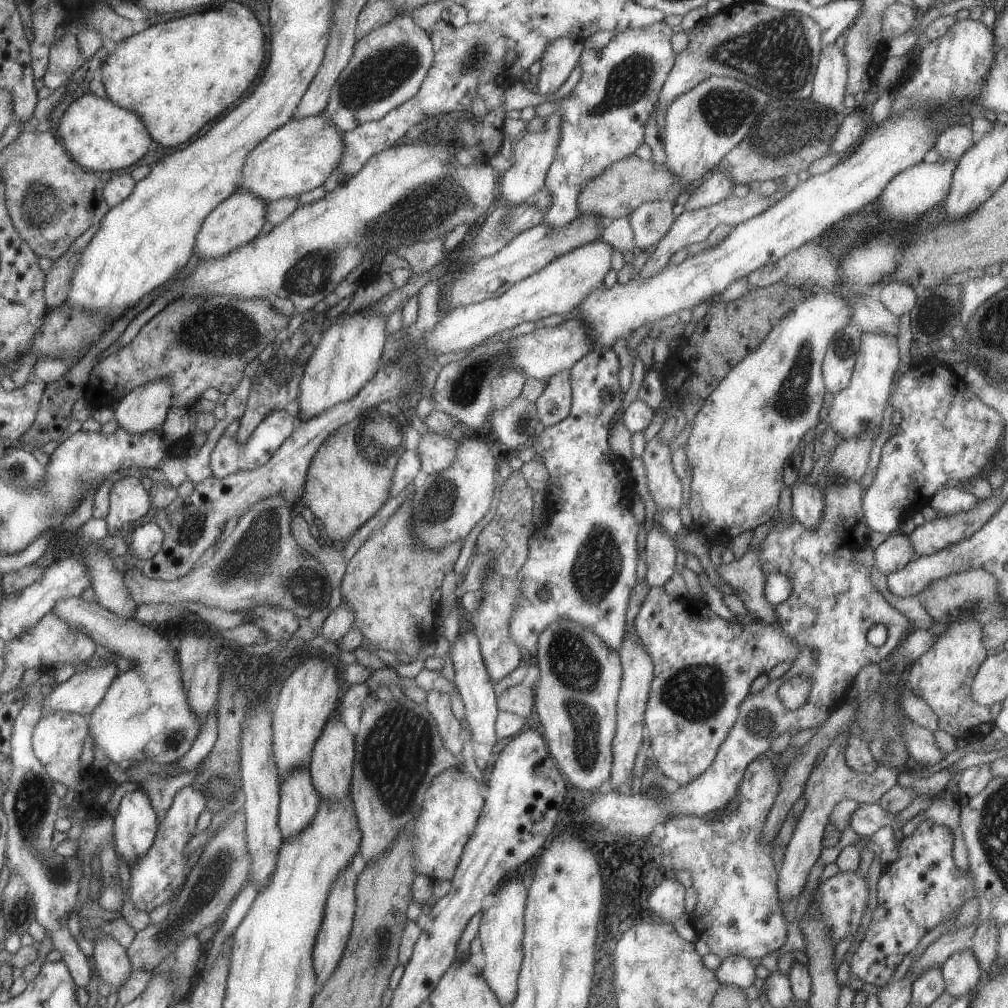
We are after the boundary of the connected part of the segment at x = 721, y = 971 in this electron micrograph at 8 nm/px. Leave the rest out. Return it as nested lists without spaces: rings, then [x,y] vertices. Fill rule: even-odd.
[[[727,956],[713,972],[720,985],[738,986],[743,990],[755,980],[755,966],[742,956]]]

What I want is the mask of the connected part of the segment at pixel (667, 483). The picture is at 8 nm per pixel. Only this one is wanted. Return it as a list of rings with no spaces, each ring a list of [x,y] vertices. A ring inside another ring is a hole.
[[[655,434],[643,446],[640,458],[646,471],[649,496],[658,511],[678,511],[681,508],[683,488],[671,466],[669,443],[658,440]]]

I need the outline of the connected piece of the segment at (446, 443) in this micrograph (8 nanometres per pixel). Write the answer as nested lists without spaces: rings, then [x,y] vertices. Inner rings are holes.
[[[435,432],[419,434],[415,452],[419,456],[419,468],[426,474],[445,470],[453,462],[457,441]]]

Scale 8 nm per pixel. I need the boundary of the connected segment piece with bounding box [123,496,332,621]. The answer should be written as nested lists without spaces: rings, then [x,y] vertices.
[[[281,496],[259,500],[212,546],[213,554],[182,578],[151,580],[141,574],[139,565],[127,570],[123,582],[131,600],[136,607],[153,603],[181,607],[192,602],[242,613],[253,610],[257,604],[267,604],[305,620],[311,612],[327,606],[332,586],[321,563],[295,542],[290,531],[293,512],[294,508]]]

